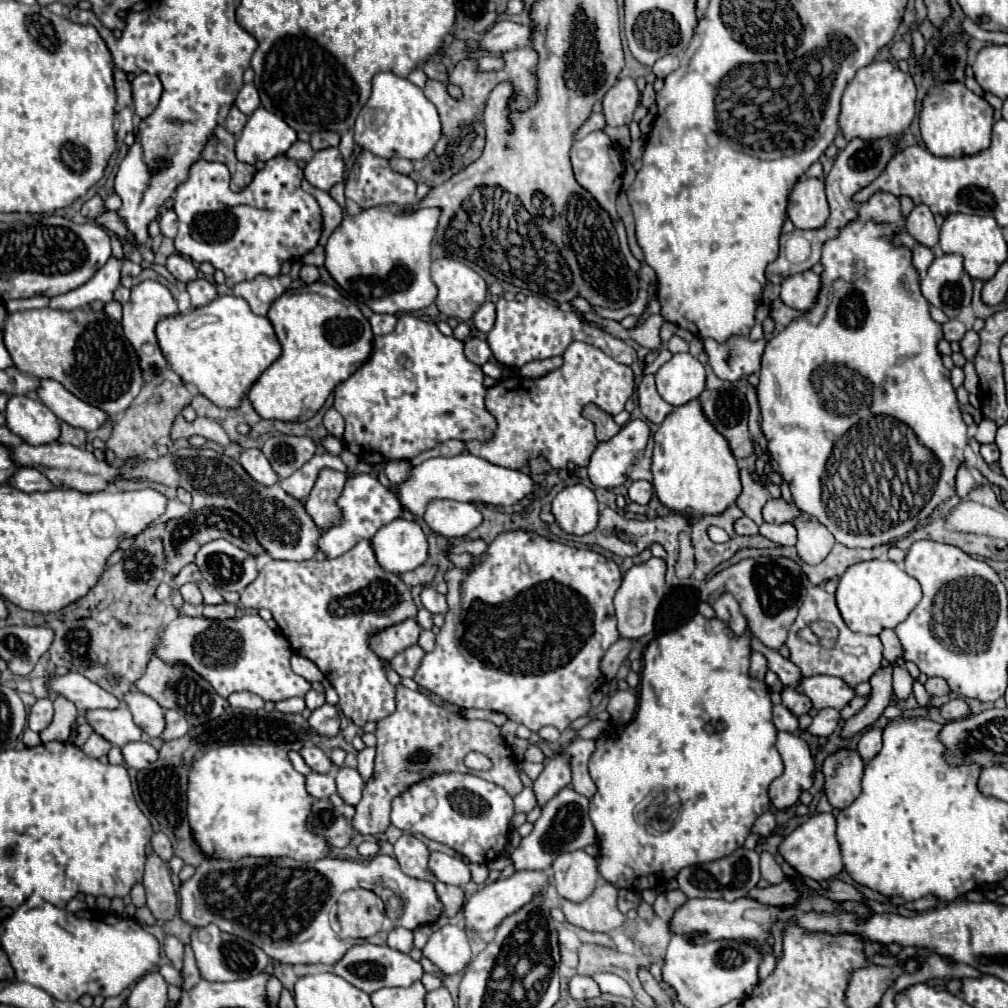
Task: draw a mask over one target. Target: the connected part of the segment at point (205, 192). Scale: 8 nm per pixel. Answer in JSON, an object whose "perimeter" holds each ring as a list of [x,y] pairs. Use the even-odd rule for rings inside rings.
{"perimeter":[[[276,155],[274,159],[270,159],[270,161],[264,163],[264,169],[256,171],[252,183],[250,183],[244,191],[234,193],[234,191],[230,189],[230,185],[228,185],[228,183],[230,183],[230,173],[228,173],[228,169],[226,169],[222,163],[208,163],[208,161],[204,161],[204,159],[196,161],[196,163],[192,165],[192,169],[190,169],[188,179],[186,179],[186,181],[176,189],[176,193],[174,193],[174,211],[176,211],[176,215],[178,215],[178,235],[176,235],[176,239],[174,239],[176,251],[178,251],[180,255],[188,255],[192,261],[198,261],[198,263],[210,261],[216,269],[224,271],[224,275],[226,275],[226,285],[228,285],[228,287],[234,287],[234,285],[240,283],[240,281],[254,279],[254,277],[260,275],[260,273],[262,273],[262,275],[268,275],[268,277],[280,275],[282,263],[284,263],[284,261],[298,261],[304,253],[308,253],[310,249],[314,249],[314,247],[318,245],[318,239],[320,239],[320,233],[322,233],[322,211],[320,211],[320,205],[318,205],[318,201],[314,199],[314,195],[310,195],[310,193],[306,193],[306,191],[302,189],[302,179],[304,179],[304,171],[296,165],[294,159],[290,159],[288,155]]]}

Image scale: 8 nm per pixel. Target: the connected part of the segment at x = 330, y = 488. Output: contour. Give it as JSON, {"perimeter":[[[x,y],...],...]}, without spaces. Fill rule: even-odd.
{"perimeter":[[[320,469],[316,485],[306,501],[306,511],[316,521],[318,531],[324,531],[336,519],[336,495],[344,489],[344,473],[334,469]]]}

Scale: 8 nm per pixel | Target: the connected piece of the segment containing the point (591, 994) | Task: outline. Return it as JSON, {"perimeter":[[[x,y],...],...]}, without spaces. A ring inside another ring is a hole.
{"perimeter":[[[574,975],[570,979],[570,995],[574,999],[594,999],[600,995],[598,983],[592,977],[582,977],[582,975]]]}

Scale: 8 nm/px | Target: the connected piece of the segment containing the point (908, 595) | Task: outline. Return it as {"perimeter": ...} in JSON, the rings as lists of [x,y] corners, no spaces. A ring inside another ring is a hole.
{"perimeter":[[[870,559],[850,565],[846,573],[840,577],[836,589],[836,603],[844,623],[852,631],[864,635],[880,635],[880,631],[886,627],[894,629],[910,615],[910,611],[920,603],[920,599],[922,599],[920,583],[906,571],[902,571],[894,561],[888,559],[886,561]]]}

